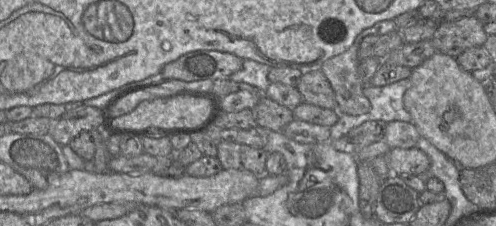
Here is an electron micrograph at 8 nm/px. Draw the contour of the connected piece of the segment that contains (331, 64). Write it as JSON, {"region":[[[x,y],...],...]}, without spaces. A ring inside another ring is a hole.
{"region":[[[392,19],[379,21],[362,30],[345,52],[323,62],[320,70],[334,91],[339,113],[357,116],[370,111],[370,101],[363,92],[365,84],[359,76],[358,49],[365,37],[386,34],[396,29]]]}

